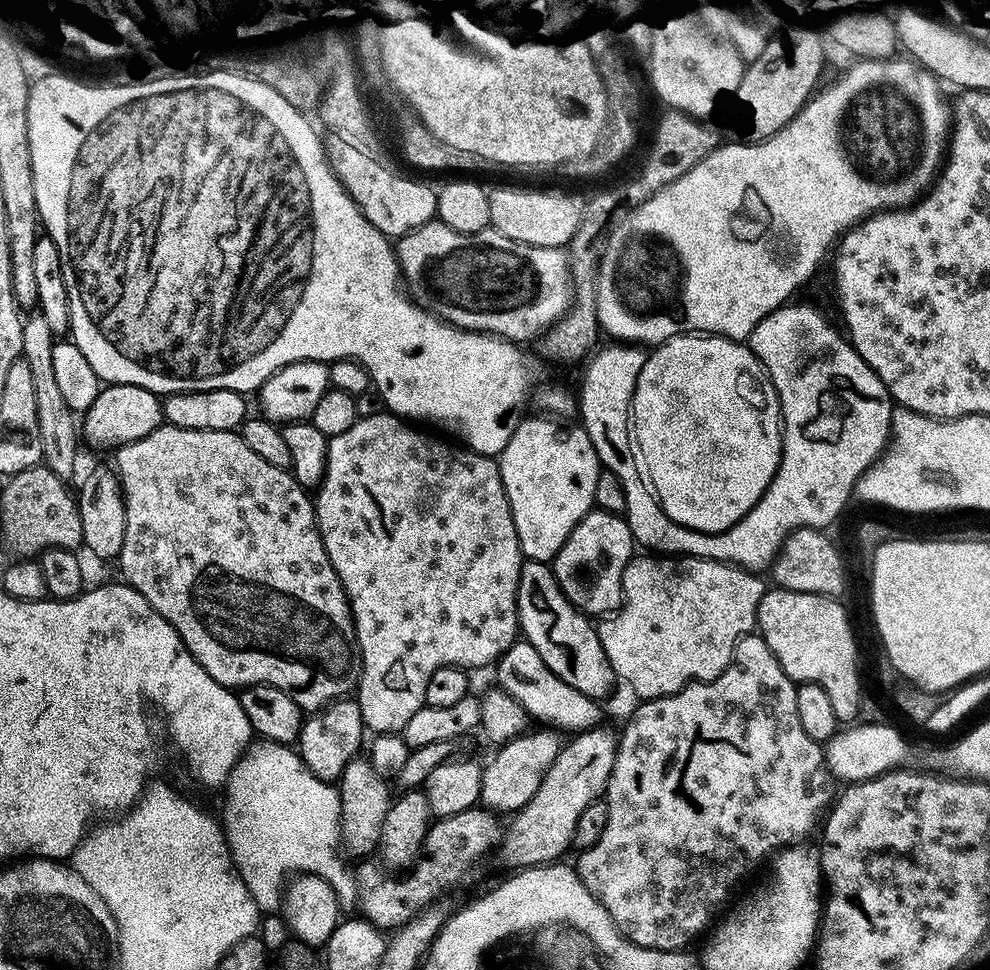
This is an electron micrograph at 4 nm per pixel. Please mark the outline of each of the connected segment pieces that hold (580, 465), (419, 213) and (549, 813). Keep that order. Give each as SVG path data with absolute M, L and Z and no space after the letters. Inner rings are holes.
M536 414L533 420L521 419L516 433L510 442L506 442L498 457L500 477L514 518L514 530L518 530L520 548L529 560L552 561L558 550L562 550L562 542L570 538L570 530L574 530L574 526L578 526L581 518L593 511L595 505L595 488L602 469L600 459L583 426L567 426L567 423L540 414Z
M334 135L327 137L326 155L336 179L359 206L363 216L384 236L399 238L427 224L436 216L437 191L434 188L402 176L399 171L389 172L380 163L361 155L348 143L340 142Z
M604 726L587 729L585 732L573 735L569 744L568 741L561 747L558 758L550 766L546 778L542 778L542 786L526 802L526 806L520 809L511 817L512 825L505 827L502 832L502 843L498 849L499 855L504 855L504 860L512 870L523 870L526 868L538 868L541 864L551 864L559 861L564 851L573 847L575 838L575 826L582 812L588 804L594 803L605 795L608 787L608 779L614 770L616 761L616 746L618 743L617 733L607 732Z

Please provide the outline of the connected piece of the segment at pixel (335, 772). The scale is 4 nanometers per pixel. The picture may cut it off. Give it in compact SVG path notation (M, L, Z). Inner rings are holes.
M355 699L333 700L328 707L321 708L319 712L305 719L298 741L300 759L303 760L308 771L313 772L319 780L339 781L346 766L361 751L365 743L364 736L366 740L364 719L360 713L360 705ZM360 743L362 743L361 748Z

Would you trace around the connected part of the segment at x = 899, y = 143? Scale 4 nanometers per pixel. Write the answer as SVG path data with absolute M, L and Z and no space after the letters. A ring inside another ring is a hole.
M857 59L852 62L856 64L850 65L829 88L821 87L788 127L769 140L747 142L748 144L721 143L707 158L698 162L694 170L682 174L682 178L670 182L670 186L658 190L658 194L648 200L629 207L632 209L624 217L621 215L606 232L608 257L599 261L600 295L598 292L594 298L599 327L603 331L605 328L612 335L613 341L627 342L632 346L655 346L675 336L692 333L715 334L731 340L747 341L748 335L754 326L758 326L758 322L762 322L762 318L769 316L774 309L784 307L795 297L792 295L815 274L816 267L823 262L828 247L830 252L848 229L855 228L860 221L867 220L877 212L906 208L921 199L931 189L946 156L950 139L950 104L947 99L944 101L944 96L940 93L941 81L920 67L915 60L900 59Z

